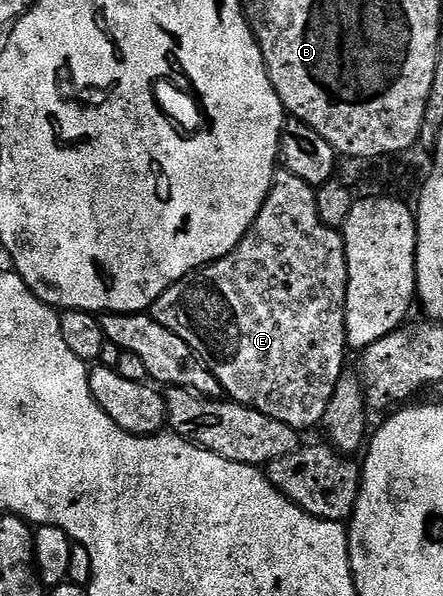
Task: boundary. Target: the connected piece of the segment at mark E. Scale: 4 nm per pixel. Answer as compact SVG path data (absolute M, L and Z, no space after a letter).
M284 169L278 170L273 177L273 187L263 201L263 209L255 217L251 229L239 241L239 245L231 253L221 259L201 267L198 271L190 271L175 285L171 285L153 302L151 314L163 329L171 329L175 337L183 337L187 345L211 369L213 376L219 381L222 392L232 402L241 403L244 407L253 407L259 413L271 417L275 421L283 421L283 425L291 425L298 433L305 433L308 427L317 427L322 417L327 413L327 405L331 401L331 393L335 393L335 385L339 385L339 377L346 370L345 353L347 346L345 340L345 302L347 301L348 265L347 253L344 249L342 232L335 227L323 225L319 221L319 209L315 205L317 196L315 188L307 181L295 177L295 173Z

